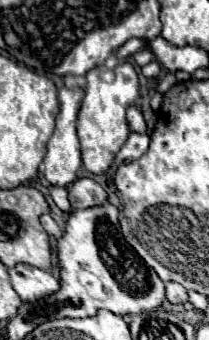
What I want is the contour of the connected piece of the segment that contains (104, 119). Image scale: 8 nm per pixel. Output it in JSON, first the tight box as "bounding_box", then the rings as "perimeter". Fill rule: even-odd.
{"bounding_box":[76,62,140,174],"perimeter":[[[130,62],[118,64],[114,68],[114,80],[112,82],[102,82],[98,74],[102,68],[92,68],[86,74],[86,84],[82,86],[84,98],[78,110],[78,120],[76,120],[76,132],[80,140],[80,152],[82,152],[82,164],[90,174],[106,174],[114,162],[114,156],[118,154],[120,146],[128,138],[130,130],[126,124],[126,108],[134,104],[140,96],[140,84],[138,84],[138,74],[132,68]]]}

